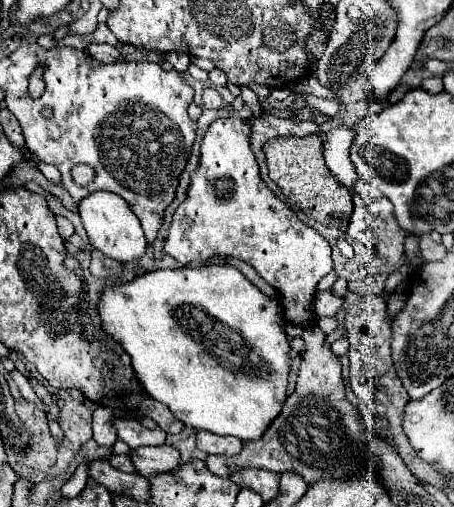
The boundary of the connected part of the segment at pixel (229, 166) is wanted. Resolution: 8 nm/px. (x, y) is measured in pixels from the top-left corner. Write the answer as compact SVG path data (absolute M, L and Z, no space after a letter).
M236 117L216 119L206 131L200 151L200 163L190 175L188 197L174 213L164 251L182 265L206 261L212 255L230 255L246 261L280 291L284 319L294 325L310 325L316 285L332 271L330 241L304 225L260 179L246 121Z

